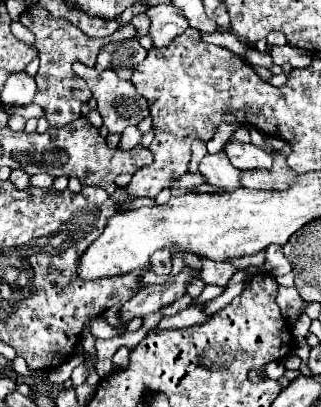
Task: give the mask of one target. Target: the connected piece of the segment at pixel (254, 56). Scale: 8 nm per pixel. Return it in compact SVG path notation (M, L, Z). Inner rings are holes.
M253 48L246 53L244 59L252 66L261 66L266 69L270 69L274 65L269 54L260 53Z

